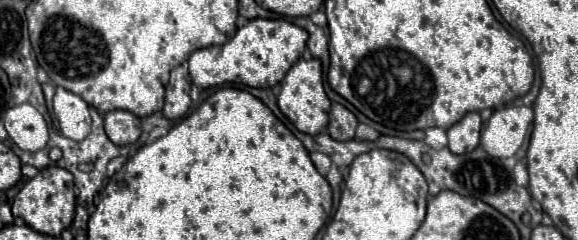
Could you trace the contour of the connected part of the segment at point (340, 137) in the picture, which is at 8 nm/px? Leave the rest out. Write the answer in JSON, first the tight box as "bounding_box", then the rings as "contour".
{"bounding_box":[329,103,357,141],"contour":[[[333,103],[329,111],[329,135],[337,141],[349,141],[355,137],[357,129],[357,117],[343,105]]]}

